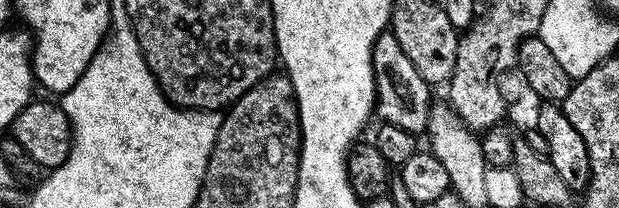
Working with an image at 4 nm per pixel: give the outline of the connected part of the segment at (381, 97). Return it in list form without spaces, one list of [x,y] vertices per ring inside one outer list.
[[[391,30],[384,31],[372,47],[372,69],[376,83],[377,117],[390,126],[402,126],[402,130],[410,130],[417,134],[427,133],[428,119],[432,113],[434,97],[430,93],[430,85],[414,70],[414,62],[406,58],[398,38],[394,38]]]

